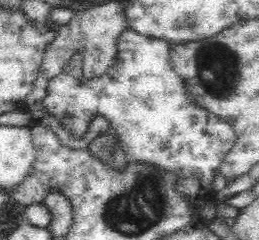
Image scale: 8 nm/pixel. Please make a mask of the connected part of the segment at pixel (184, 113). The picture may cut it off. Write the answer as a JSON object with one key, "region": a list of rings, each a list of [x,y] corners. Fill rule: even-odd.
{"region":[[[126,28],[118,40],[116,64],[108,72],[98,78],[84,78],[84,58],[76,54],[62,74],[48,82],[42,106],[74,140],[86,138],[90,126],[98,120],[110,124],[130,164],[158,170],[172,178],[172,190],[184,196],[194,222],[202,218],[206,204],[220,204],[214,178],[222,174],[222,160],[236,134],[228,120],[194,98],[186,80],[172,70],[168,48],[168,40],[142,36]]]}

